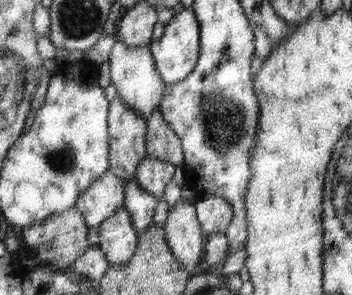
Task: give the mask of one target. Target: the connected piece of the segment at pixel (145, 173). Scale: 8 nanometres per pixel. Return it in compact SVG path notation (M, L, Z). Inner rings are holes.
M147 154L142 164L138 166L138 173L135 177L144 190L161 200L169 182L173 182L175 170L177 168L174 164L149 157Z

